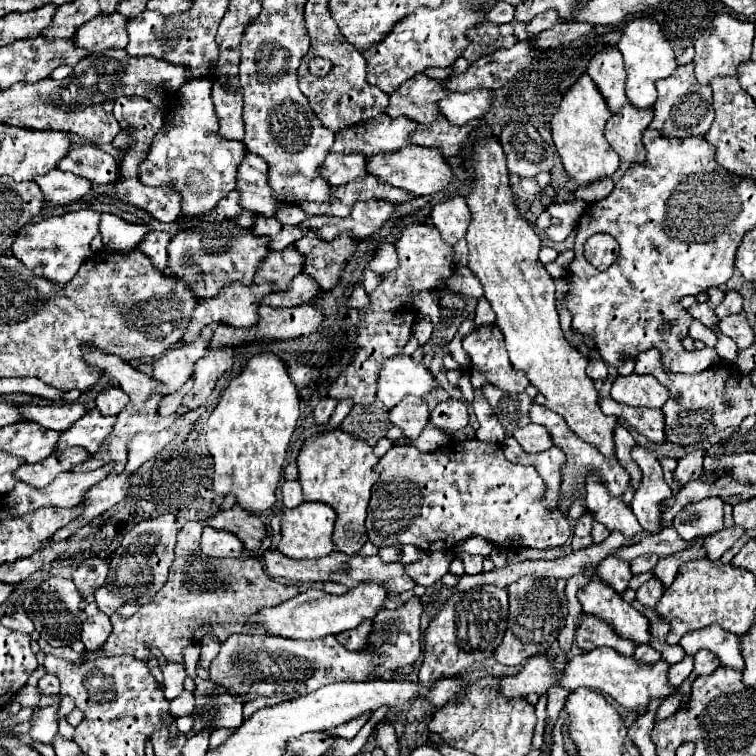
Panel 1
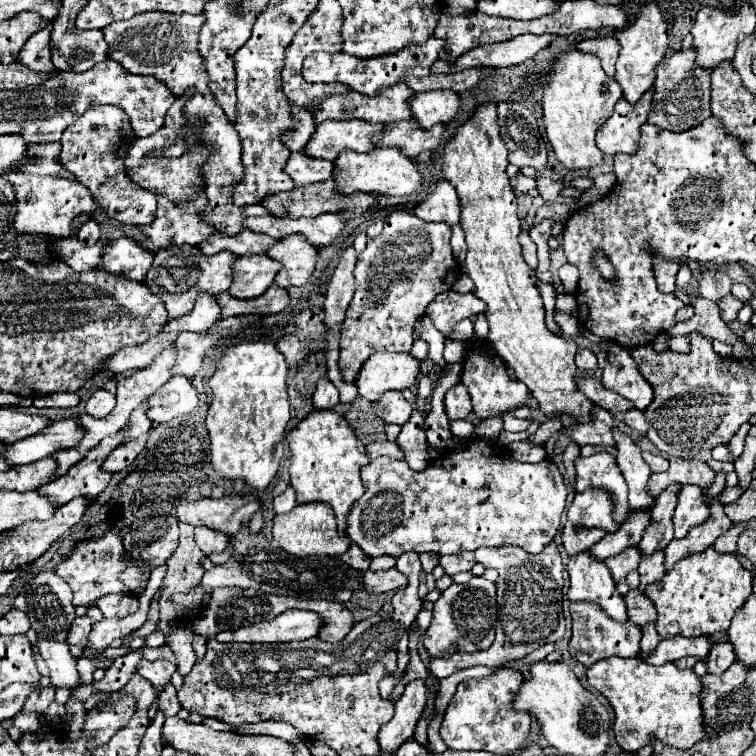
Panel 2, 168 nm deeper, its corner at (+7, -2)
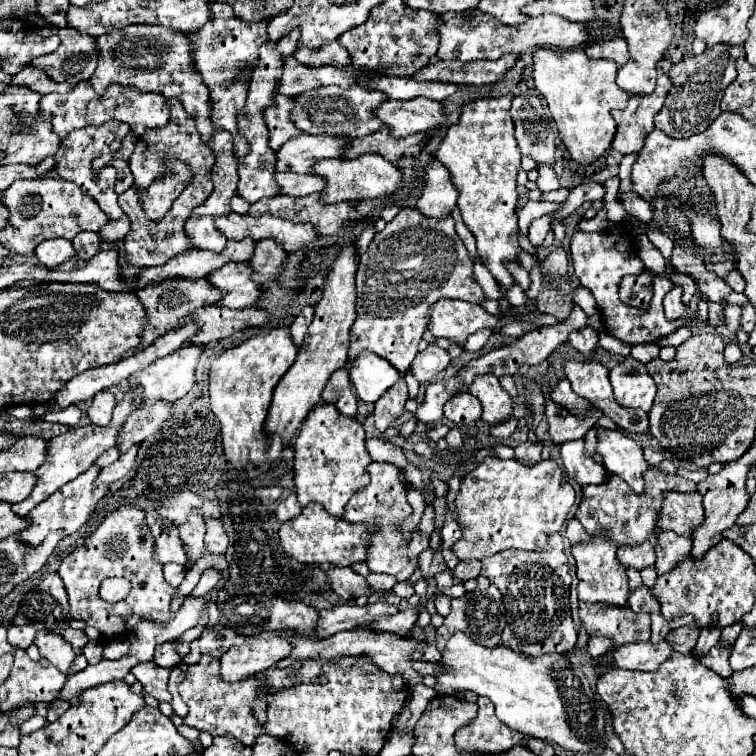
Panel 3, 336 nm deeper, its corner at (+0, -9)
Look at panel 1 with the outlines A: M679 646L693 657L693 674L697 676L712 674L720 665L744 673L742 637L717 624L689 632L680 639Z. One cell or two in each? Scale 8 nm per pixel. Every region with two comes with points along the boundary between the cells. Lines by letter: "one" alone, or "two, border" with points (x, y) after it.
A: two, border (693, 656), (698, 650), (704, 648), (711, 651), (719, 659), (720, 664)

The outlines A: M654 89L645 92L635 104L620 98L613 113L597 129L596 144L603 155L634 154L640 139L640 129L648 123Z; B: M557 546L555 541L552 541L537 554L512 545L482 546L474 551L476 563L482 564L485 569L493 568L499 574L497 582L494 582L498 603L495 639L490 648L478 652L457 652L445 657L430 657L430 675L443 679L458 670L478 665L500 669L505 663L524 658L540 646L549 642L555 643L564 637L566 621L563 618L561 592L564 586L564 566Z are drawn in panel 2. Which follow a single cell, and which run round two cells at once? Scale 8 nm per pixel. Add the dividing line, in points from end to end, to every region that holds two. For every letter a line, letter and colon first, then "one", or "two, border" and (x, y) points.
A: one
B: one

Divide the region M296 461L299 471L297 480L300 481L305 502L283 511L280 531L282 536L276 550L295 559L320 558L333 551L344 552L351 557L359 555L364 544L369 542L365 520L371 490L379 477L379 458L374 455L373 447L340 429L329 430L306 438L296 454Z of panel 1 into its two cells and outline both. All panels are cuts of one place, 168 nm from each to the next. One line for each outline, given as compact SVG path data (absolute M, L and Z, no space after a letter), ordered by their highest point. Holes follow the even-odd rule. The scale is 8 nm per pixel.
M340 429L324 431L303 441L296 454L303 499L308 502L322 502L336 512L332 542L335 551L348 556L359 555L364 544L369 542L365 526L371 490L379 477L379 458L374 455L373 447L352 437Z
M302 502L296 508L286 509L282 513L281 540L276 550L284 556L295 559L313 559L327 556L335 551L332 542L333 528L336 523L336 512L322 502Z

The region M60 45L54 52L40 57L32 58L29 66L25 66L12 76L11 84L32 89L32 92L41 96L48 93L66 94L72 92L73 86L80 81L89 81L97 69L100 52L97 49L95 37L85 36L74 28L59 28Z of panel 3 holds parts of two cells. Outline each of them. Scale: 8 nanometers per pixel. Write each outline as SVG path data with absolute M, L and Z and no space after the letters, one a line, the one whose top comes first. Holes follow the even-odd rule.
M67 26L57 32L61 40L59 47L52 53L32 58L30 64L41 68L56 82L75 86L80 81L89 81L100 60L96 38Z
M31 64L13 75L11 84L32 89L32 92L40 93L41 96L54 92L66 94L72 92L73 89L73 86L68 82L53 81L41 68L35 68Z

